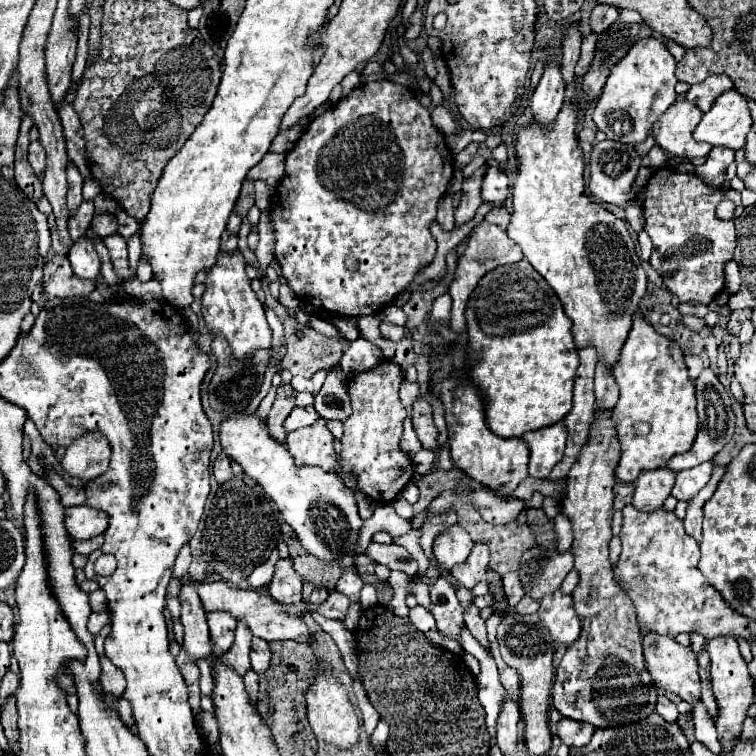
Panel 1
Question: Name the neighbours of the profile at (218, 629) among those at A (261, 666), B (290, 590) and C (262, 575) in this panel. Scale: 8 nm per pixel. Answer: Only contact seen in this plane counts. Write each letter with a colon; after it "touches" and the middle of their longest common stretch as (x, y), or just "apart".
A: apart
B: apart
C: apart

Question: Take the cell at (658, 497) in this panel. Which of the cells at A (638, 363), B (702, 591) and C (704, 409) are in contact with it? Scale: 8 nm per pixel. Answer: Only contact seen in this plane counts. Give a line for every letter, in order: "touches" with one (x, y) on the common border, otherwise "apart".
A: touches (648, 469)
B: touches (644, 511)
C: touches (670, 470)

